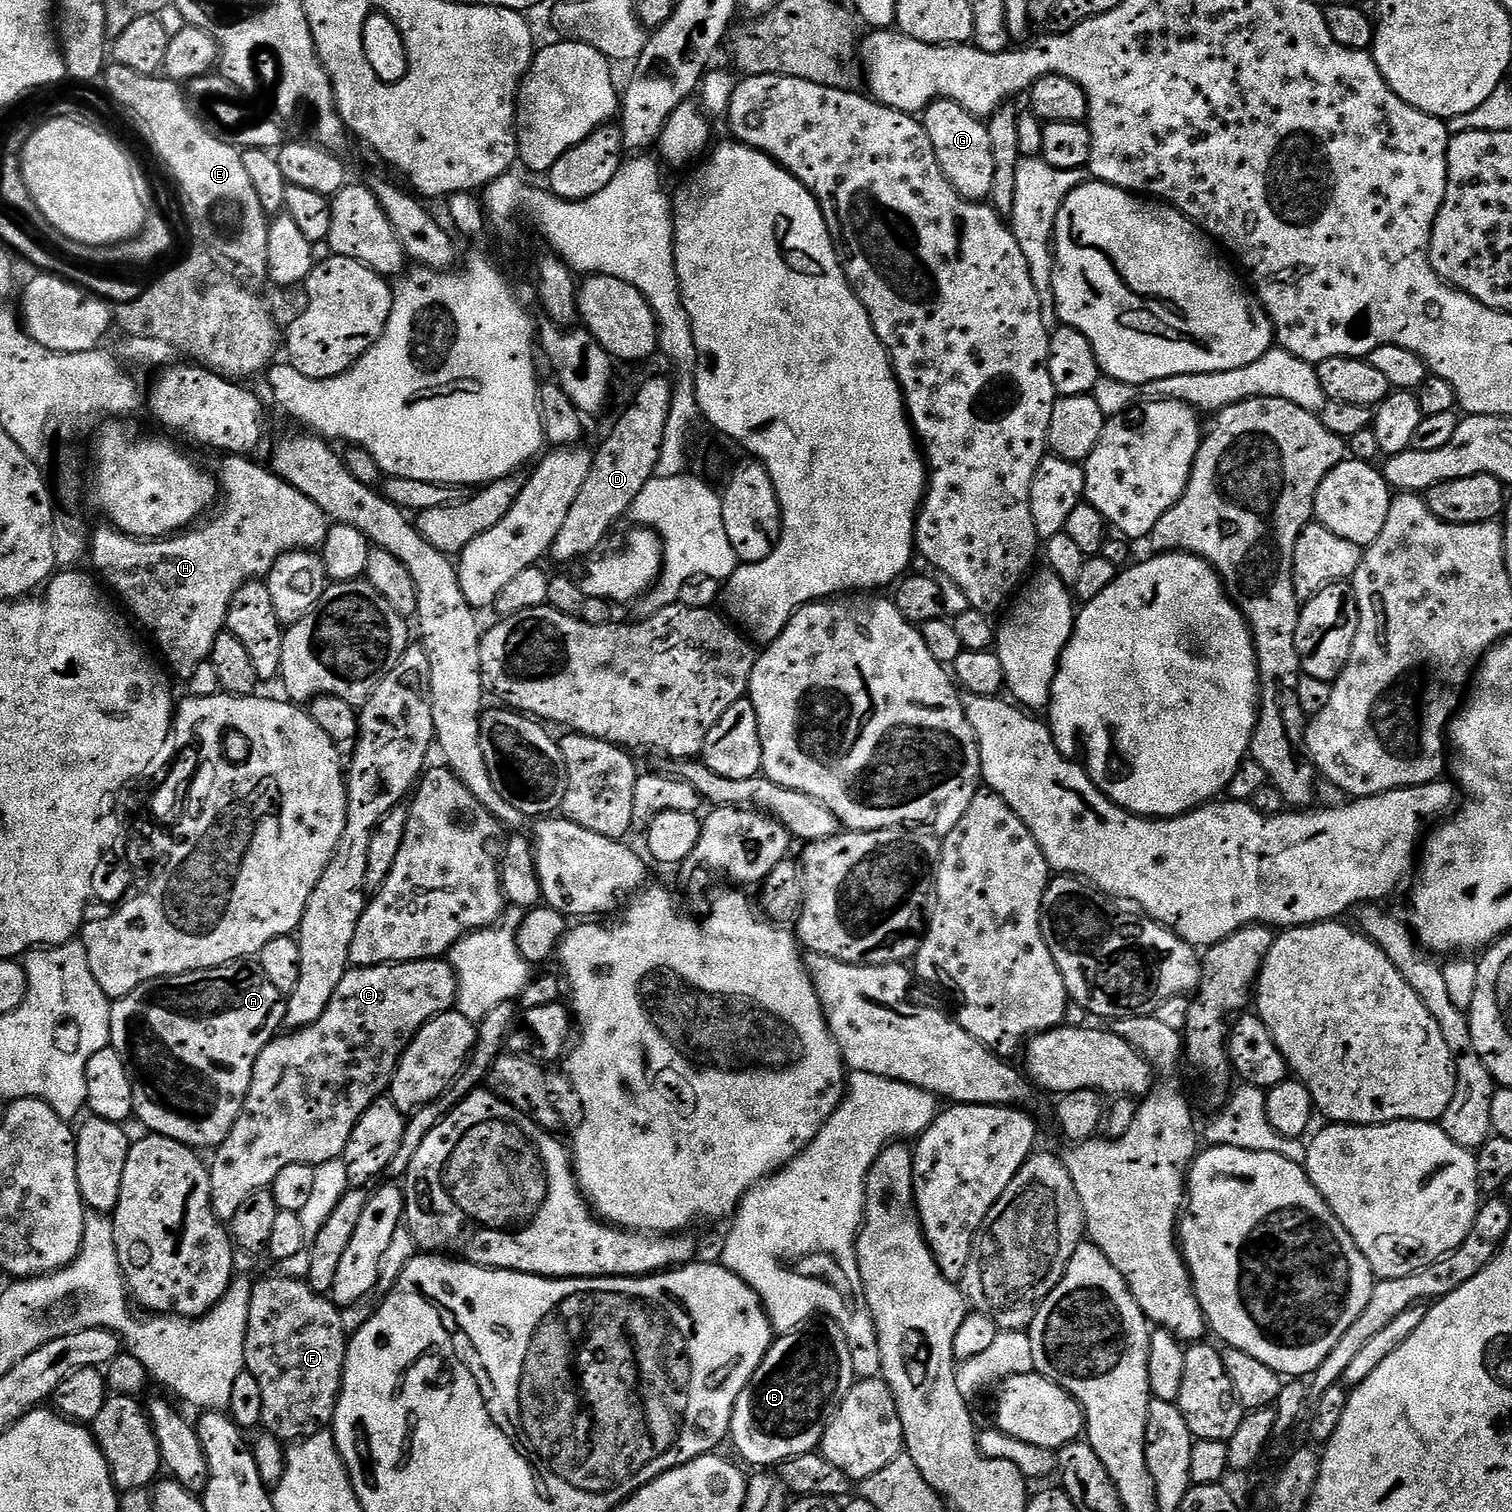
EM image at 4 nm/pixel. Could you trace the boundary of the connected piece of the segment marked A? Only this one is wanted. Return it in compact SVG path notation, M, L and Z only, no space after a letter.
M249 958L246 960L237 960L234 964L224 964L220 968L207 968L206 970L198 970L197 972L187 972L186 974L174 974L173 976L163 976L157 980L151 980L146 982L142 986L138 986L138 990L134 990L130 994L126 994L121 1000L115 1001L112 1005L112 1013L110 1014L110 1034L112 1039L110 1041L111 1047L115 1048L119 1056L124 1057L130 1065L130 1071L132 1074L132 1079L134 1081L132 1086L132 1093L134 1094L134 1112L140 1120L145 1124L147 1131L149 1133L155 1134L157 1136L165 1136L166 1138L174 1138L178 1142L183 1144L188 1144L190 1147L197 1150L205 1150L204 1148L209 1148L209 1150L215 1150L224 1143L225 1138L232 1133L232 1127L234 1122L239 1118L240 1111L244 1105L244 1099L246 1094L250 1090L250 1082L254 1078L254 1062L258 1062L258 1054L262 1054L264 1047L271 1042L271 1040L276 1039L278 1033L284 1028L284 1015L286 1014L286 996L285 993L278 990L278 986L274 986L274 982L270 982L270 978L266 978L266 970L262 970L259 959Z

